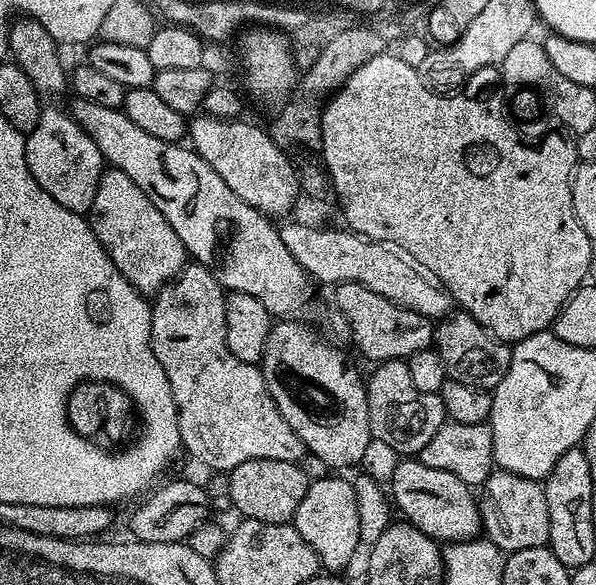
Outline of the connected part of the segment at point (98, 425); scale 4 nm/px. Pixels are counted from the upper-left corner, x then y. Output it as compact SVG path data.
M77 377L77 381L69 385L69 393L65 393L61 414L65 417L65 429L71 430L73 437L106 437L112 457L121 457L121 453L137 449L137 445L141 445L141 437L145 437L145 413L141 413L137 397L133 397L121 381L113 381L113 377Z

